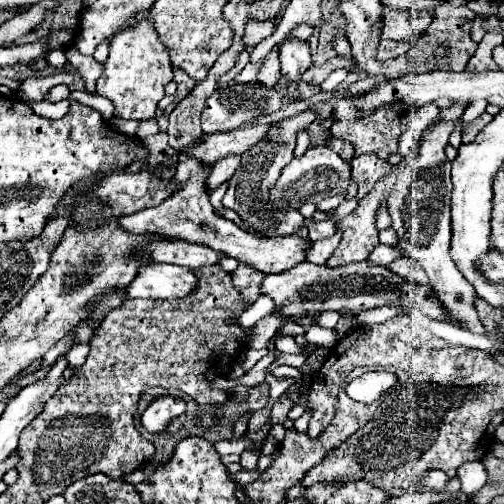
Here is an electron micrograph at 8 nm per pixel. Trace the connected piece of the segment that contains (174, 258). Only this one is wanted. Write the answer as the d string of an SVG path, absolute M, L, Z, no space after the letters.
M150 242L148 244L152 262L168 262L168 264L182 264L188 268L200 268L200 266L210 266L218 264L224 256L222 252L214 252L212 248L206 248L202 244L190 244L190 242Z

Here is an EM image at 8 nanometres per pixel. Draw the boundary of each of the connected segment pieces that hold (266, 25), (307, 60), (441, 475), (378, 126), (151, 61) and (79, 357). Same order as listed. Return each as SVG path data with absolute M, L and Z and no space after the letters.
M272 20L268 22L248 22L246 24L246 34L244 34L244 44L248 46L256 46L258 42L262 42L264 38L268 38L274 32L274 24Z
M286 38L280 46L278 46L278 54L280 54L280 64L282 64L282 72L284 78L288 82L288 98L298 98L300 92L296 90L296 80L300 78L300 74L312 64L312 52L310 52L310 42L306 40L292 40Z
M430 470L422 474L422 484L430 486L434 490L442 490L448 484L450 476L446 476L446 472L438 472L438 470Z
M360 94L356 96L346 96L336 100L334 104L334 126L332 126L332 138L340 138L346 140L354 146L354 156L362 156L362 154L376 154L382 160L388 160L392 154L398 152L398 136L396 136L396 120L404 120L406 118L406 108L400 108L398 104L386 104L386 108L378 108L378 112L370 112L370 116L358 116L358 108L354 108L354 100L358 100Z
M146 16L138 18L136 26L118 32L110 42L110 56L104 62L104 74L96 84L96 92L114 102L114 114L120 118L150 120L154 118L156 104L164 96L164 86L172 80L172 62L158 40L158 32Z
M76 344L68 353L68 365L74 369L81 366L88 356L90 346L88 344Z

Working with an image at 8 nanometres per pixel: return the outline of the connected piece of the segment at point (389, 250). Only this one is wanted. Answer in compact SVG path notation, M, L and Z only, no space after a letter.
M378 244L378 248L372 252L370 260L378 262L380 266L388 266L390 262L394 262L396 258L400 258L402 250L400 246L388 246L388 244Z

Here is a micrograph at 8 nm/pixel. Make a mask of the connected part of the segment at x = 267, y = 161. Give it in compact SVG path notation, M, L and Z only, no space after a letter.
M302 112L294 118L288 118L280 122L280 130L270 130L268 136L262 140L262 144L256 144L252 150L242 154L242 162L236 168L234 176L228 182L228 192L224 196L224 206L234 210L246 224L256 228L258 236L290 236L296 234L296 230L304 224L304 216L298 210L290 212L278 212L268 206L268 188L278 180L280 170L294 158L294 146L296 146L296 132L306 130L310 122L318 118L316 112Z

